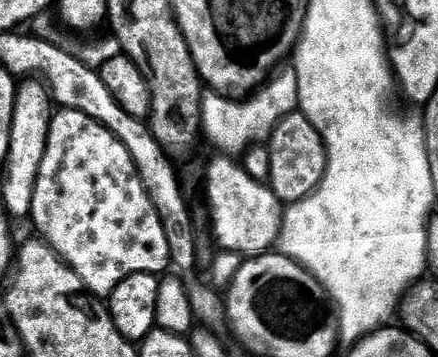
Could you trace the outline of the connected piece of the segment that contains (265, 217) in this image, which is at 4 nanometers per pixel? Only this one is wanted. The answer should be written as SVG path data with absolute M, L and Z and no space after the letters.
M226 155L215 156L215 161L206 169L206 197L210 200L210 221L214 224L214 237L222 244L221 248L230 253L241 255L245 249L254 249L260 253L269 253L278 244L282 230L283 202L272 192L269 184L252 179L241 164L233 165Z

